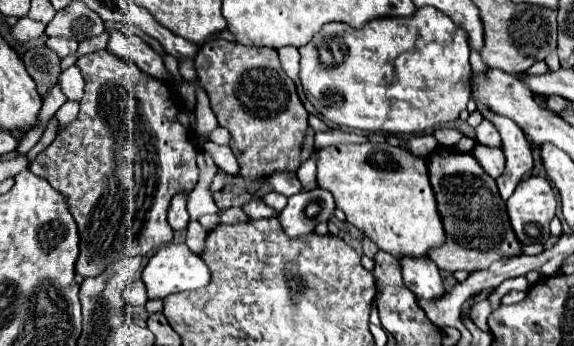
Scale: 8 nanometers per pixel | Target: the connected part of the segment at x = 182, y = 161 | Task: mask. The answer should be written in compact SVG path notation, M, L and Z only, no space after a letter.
M106 50L80 56L78 66L86 80L84 98L80 100L80 114L44 152L32 160L30 172L46 178L54 188L66 194L70 212L80 232L76 274L98 276L106 264L112 264L116 258L128 254L148 254L172 240L166 208L174 194L194 190L200 172L196 154L200 150L190 142L190 130L178 122L182 108L176 104L174 94L164 80L144 74L138 66L118 56L110 56Z

